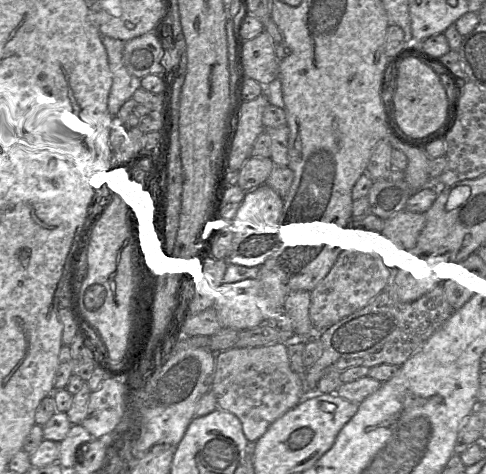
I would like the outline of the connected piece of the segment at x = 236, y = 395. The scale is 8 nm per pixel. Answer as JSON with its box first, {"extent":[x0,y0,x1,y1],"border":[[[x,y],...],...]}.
{"extent":[211,343,305,442],"border":[[[275,343],[275,344],[255,346],[255,347],[233,347],[215,354],[216,354],[216,365],[215,365],[215,372],[211,386],[211,391],[213,391],[213,393],[216,396],[218,402],[218,408],[231,412],[239,418],[239,420],[242,423],[243,432],[249,442],[256,442],[258,439],[260,439],[265,434],[268,427],[275,420],[283,416],[287,411],[295,407],[305,398],[305,390],[301,375],[292,370],[288,355],[288,349],[285,343]]]}

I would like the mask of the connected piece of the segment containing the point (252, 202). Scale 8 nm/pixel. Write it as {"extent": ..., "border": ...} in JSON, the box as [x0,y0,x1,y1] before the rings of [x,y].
{"extent":[223,184,283,267],"border":[[[266,184],[245,194],[229,226],[223,228],[225,263],[260,267],[266,260],[270,238],[277,225],[283,207],[283,199]]]}

